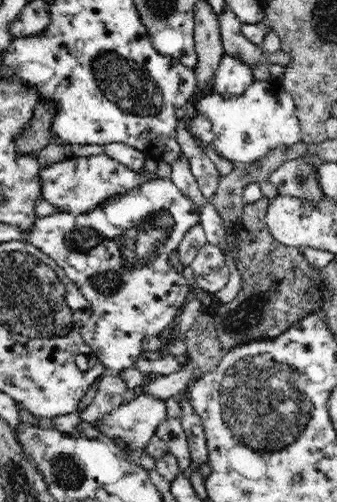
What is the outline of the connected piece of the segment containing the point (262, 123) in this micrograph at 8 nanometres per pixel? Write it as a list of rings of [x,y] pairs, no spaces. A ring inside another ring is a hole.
[[[276,78],[269,81],[254,80],[241,96],[231,99],[224,99],[212,91],[196,91],[190,98],[190,104],[195,115],[204,114],[212,124],[214,141],[210,146],[233,164],[257,162],[277,146],[291,146],[302,140],[293,97],[281,85],[281,80]]]

